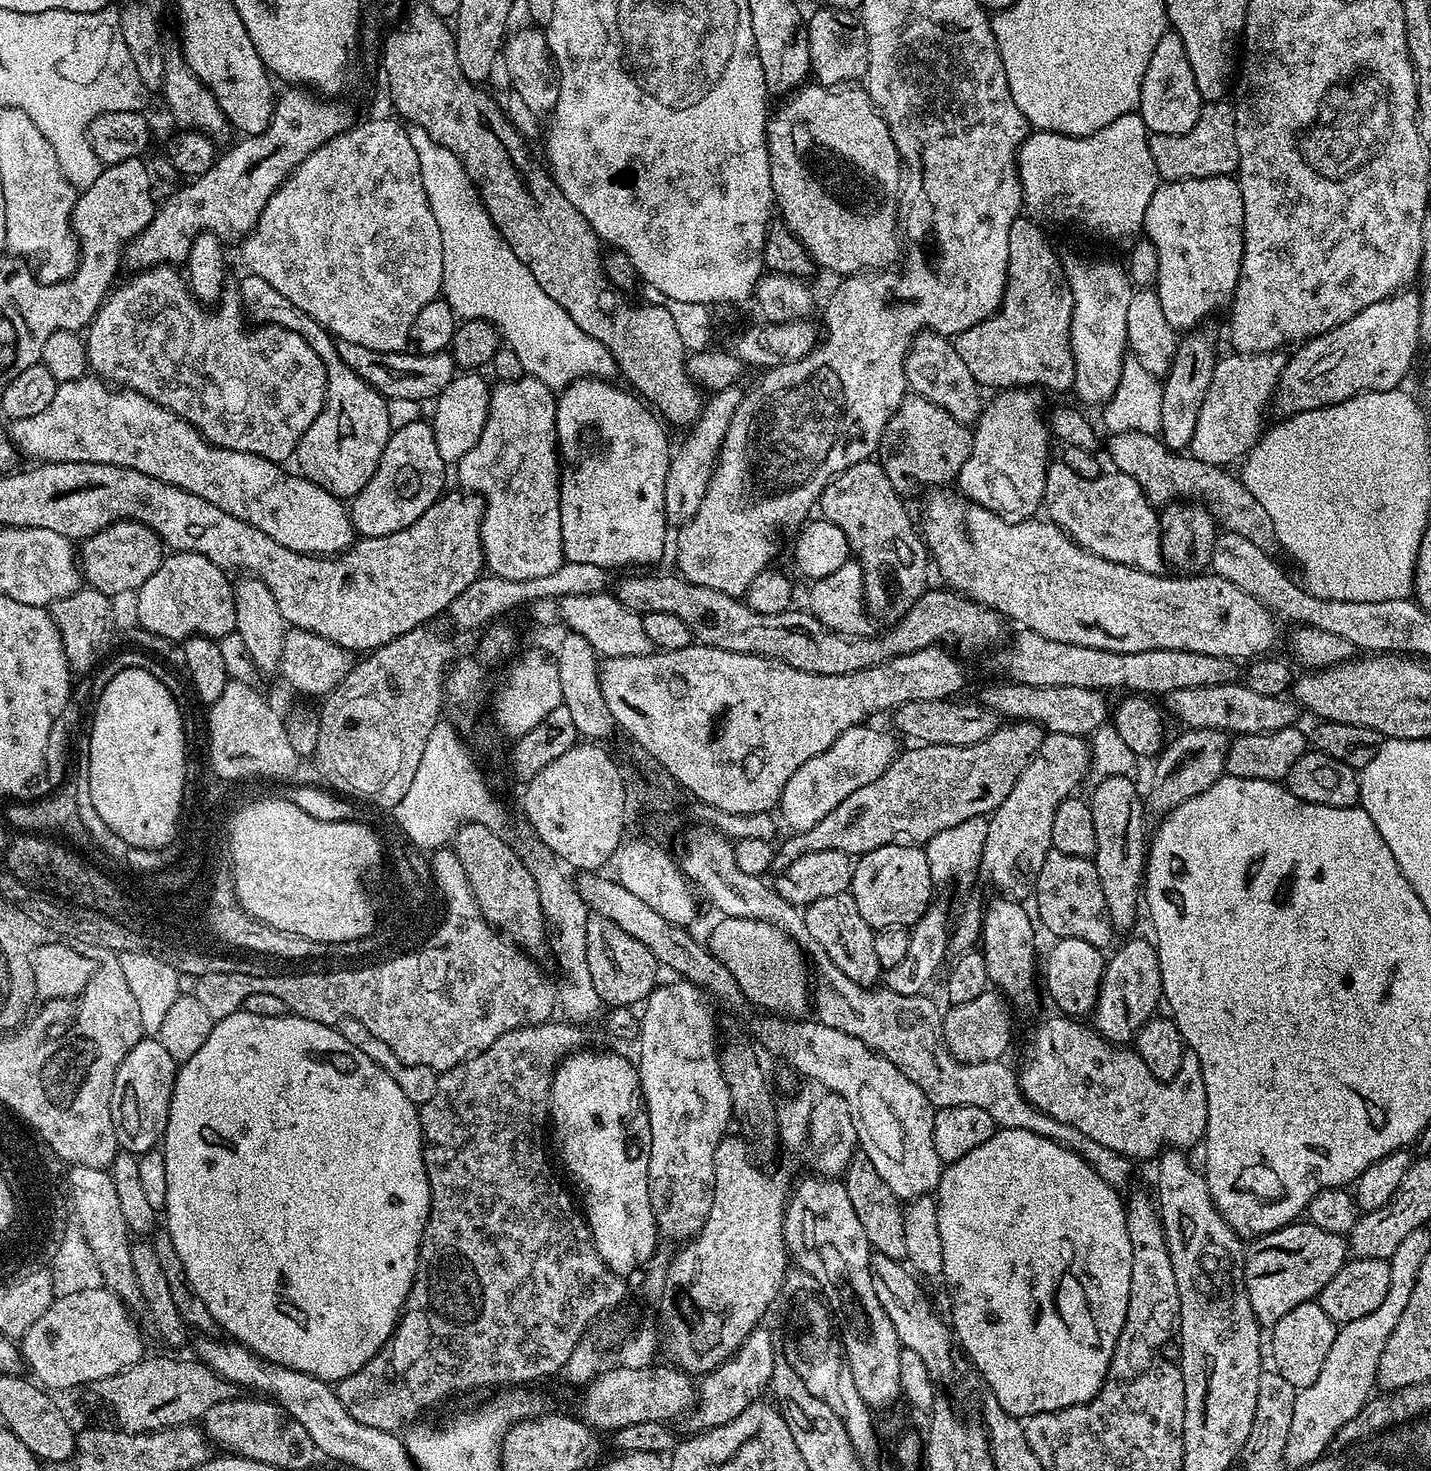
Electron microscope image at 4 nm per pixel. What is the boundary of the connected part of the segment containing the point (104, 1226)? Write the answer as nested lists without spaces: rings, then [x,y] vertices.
[[[73,1164],[67,1169],[67,1180],[68,1188],[72,1191],[70,1199],[73,1213],[82,1228],[86,1246],[93,1251],[94,1262],[101,1271],[103,1287],[109,1288],[123,1304],[139,1305],[138,1274],[134,1274],[134,1265],[130,1262],[130,1233],[122,1214],[122,1205],[118,1203],[118,1194],[114,1191],[111,1171]]]

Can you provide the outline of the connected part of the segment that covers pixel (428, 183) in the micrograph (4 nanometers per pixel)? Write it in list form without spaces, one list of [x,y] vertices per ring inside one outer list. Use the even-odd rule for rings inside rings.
[[[408,128],[410,142],[414,142],[414,150],[418,150],[418,162],[422,170],[422,186],[426,190],[426,198],[430,202],[430,210],[434,214],[434,222],[438,222],[438,230],[442,234],[442,278],[444,287],[442,299],[446,301],[461,321],[484,320],[496,329],[499,339],[510,350],[518,354],[525,374],[538,378],[538,382],[546,382],[554,390],[563,390],[575,380],[595,378],[611,381],[617,375],[616,359],[598,342],[598,338],[590,338],[586,330],[574,326],[574,318],[534,282],[534,274],[510,250],[510,246],[500,236],[496,224],[490,214],[484,211],[480,203],[480,193],[468,172],[457,160],[456,155],[446,146],[434,142],[430,134],[420,136],[420,128]]]

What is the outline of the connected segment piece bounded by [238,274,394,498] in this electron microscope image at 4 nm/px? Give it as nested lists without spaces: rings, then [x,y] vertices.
[[[244,274],[238,285],[238,291],[245,313],[256,324],[277,324],[286,330],[294,330],[298,334],[302,334],[302,338],[306,338],[306,342],[310,342],[310,346],[314,346],[314,354],[318,354],[318,358],[322,358],[328,375],[328,389],[324,395],[324,405],[318,418],[314,418],[314,422],[310,422],[310,426],[302,434],[300,444],[297,445],[294,453],[294,460],[295,463],[300,463],[299,471],[307,479],[313,480],[319,488],[324,488],[331,496],[341,498],[357,496],[362,490],[362,486],[366,486],[366,482],[370,482],[370,478],[382,458],[382,450],[386,446],[388,437],[394,431],[394,423],[392,424],[391,418],[388,417],[389,401],[385,400],[384,395],[378,390],[374,390],[365,380],[358,378],[358,374],[354,374],[354,370],[350,370],[350,366],[346,366],[346,362],[342,362],[328,329],[322,327],[314,318],[310,318],[310,314],[298,310],[298,306],[294,306],[294,302],[290,302],[290,298],[278,294],[278,290],[274,290],[274,286],[270,286],[270,282],[266,282],[266,278]]]

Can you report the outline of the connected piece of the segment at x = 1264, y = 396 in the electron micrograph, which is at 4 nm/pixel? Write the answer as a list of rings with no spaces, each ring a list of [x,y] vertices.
[[[1280,350],[1231,355],[1217,359],[1214,382],[1210,382],[1206,402],[1202,402],[1202,414],[1198,414],[1198,426],[1194,426],[1190,455],[1207,464],[1232,466],[1228,464],[1243,461],[1252,451],[1262,435],[1264,411],[1273,403],[1276,383],[1286,361],[1285,353]]]

